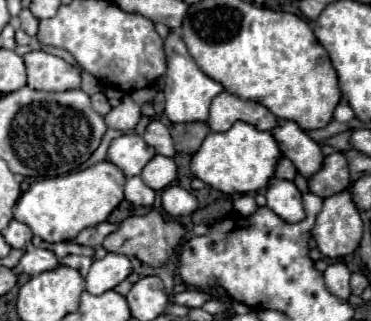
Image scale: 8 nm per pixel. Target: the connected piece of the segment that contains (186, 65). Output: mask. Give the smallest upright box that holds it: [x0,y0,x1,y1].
[162,31,222,123]

